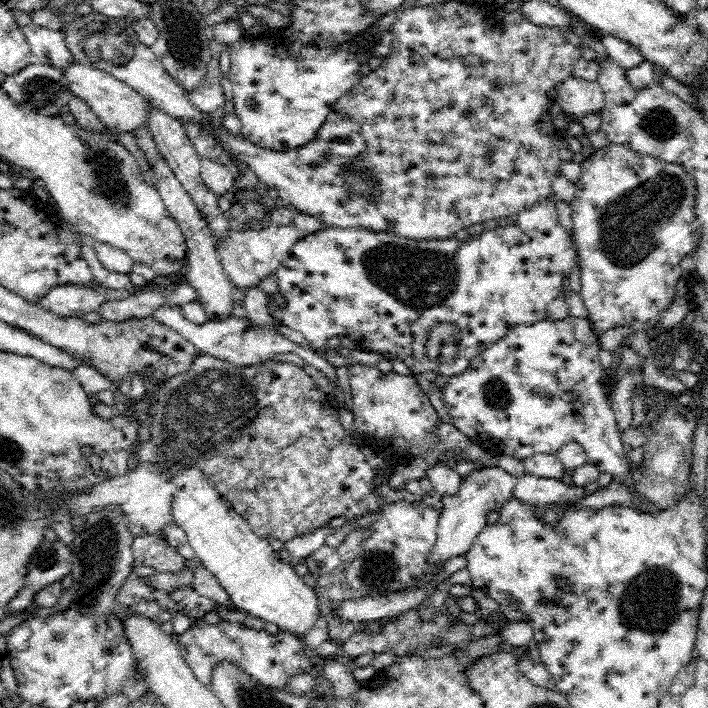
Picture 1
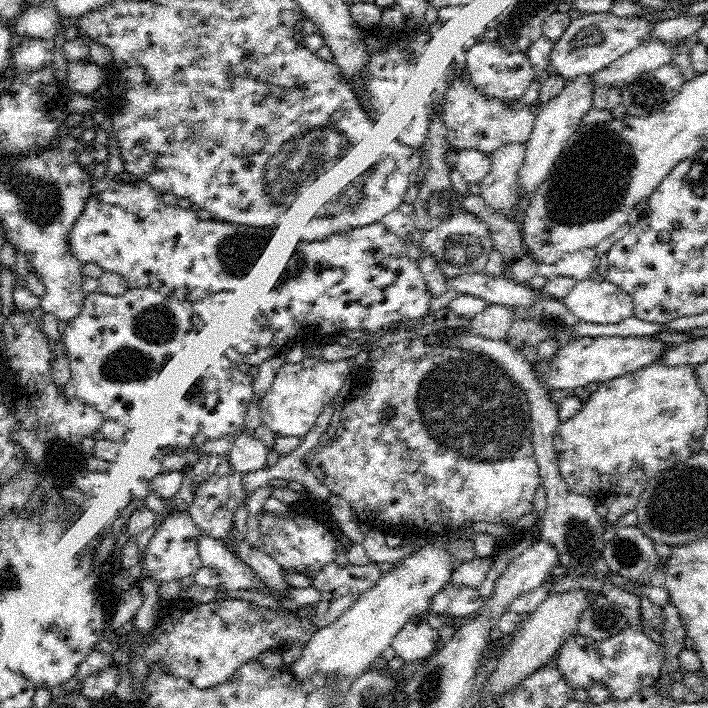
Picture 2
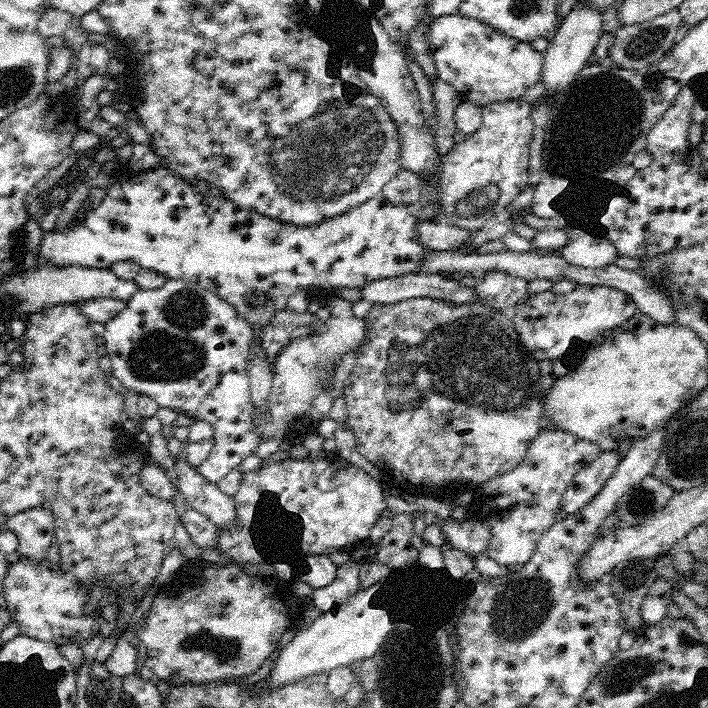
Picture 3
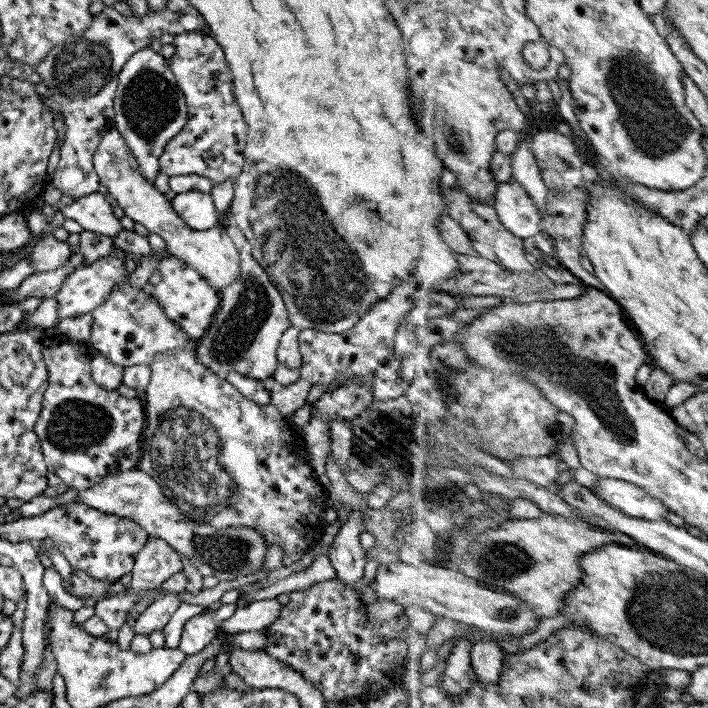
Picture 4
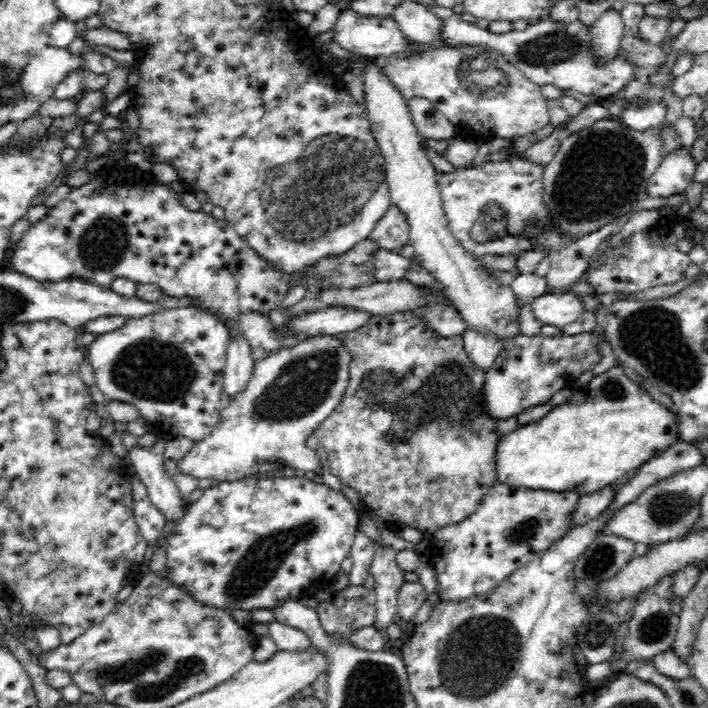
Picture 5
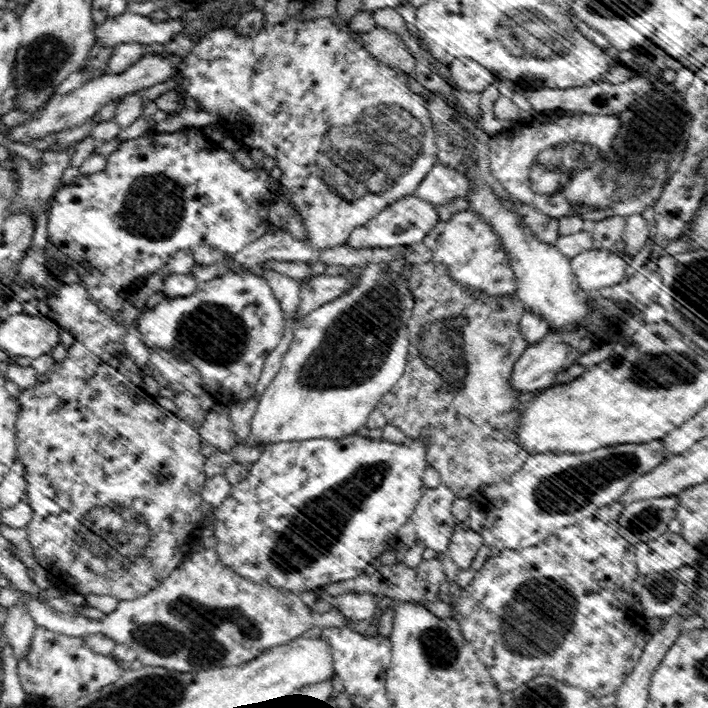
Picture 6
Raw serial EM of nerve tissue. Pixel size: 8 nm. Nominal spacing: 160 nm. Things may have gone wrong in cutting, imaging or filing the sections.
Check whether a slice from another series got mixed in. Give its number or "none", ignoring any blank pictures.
4

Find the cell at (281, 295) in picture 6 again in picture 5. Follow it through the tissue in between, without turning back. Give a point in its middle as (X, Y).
(238, 367)

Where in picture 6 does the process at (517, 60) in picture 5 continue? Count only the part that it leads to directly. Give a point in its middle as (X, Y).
(668, 19)

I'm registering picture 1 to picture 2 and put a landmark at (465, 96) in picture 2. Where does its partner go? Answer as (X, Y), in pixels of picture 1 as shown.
(223, 98)

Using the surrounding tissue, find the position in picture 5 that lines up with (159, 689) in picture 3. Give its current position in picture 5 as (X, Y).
(110, 705)

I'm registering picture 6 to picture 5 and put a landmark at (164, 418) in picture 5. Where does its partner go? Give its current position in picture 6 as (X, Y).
(217, 382)

